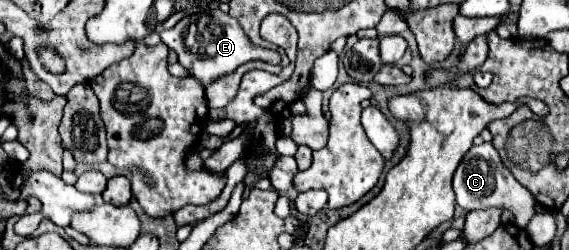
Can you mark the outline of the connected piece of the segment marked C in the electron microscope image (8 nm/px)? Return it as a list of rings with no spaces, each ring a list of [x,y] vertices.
[[[484,142],[480,146],[472,146],[466,156],[462,158],[462,162],[458,164],[454,178],[452,178],[452,188],[454,188],[454,196],[456,196],[456,204],[460,208],[464,208],[466,212],[470,210],[486,210],[486,208],[504,208],[504,210],[512,210],[516,216],[516,226],[518,228],[526,228],[530,218],[534,216],[534,208],[536,208],[536,200],[534,196],[512,176],[512,172],[504,166],[498,150],[490,144]]]

